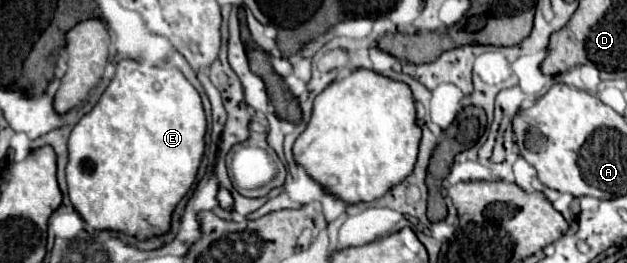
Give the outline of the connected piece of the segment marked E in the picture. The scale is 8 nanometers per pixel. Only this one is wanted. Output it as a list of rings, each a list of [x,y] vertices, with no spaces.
[[[121,60],[97,106],[75,124],[69,136],[67,184],[73,208],[93,230],[123,232],[139,240],[169,232],[175,206],[197,178],[205,152],[206,130],[201,98],[177,68]]]

